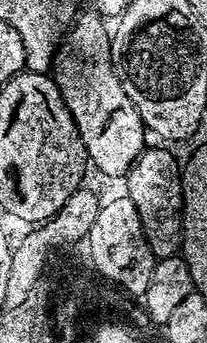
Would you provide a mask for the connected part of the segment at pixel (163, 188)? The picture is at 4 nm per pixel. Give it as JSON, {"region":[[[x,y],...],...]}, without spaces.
{"region":[[[145,148],[138,161],[132,165],[126,175],[128,190],[126,197],[134,200],[134,208],[138,208],[138,216],[142,220],[142,228],[146,232],[146,240],[154,252],[156,259],[173,257],[182,246],[182,196],[181,163],[168,150],[152,150]]]}

